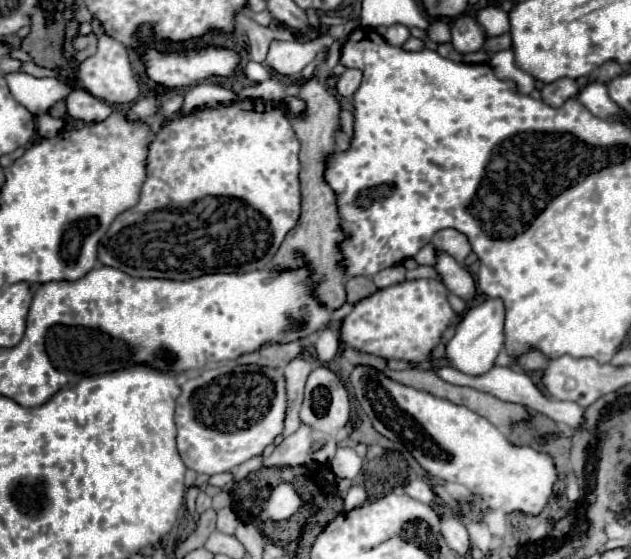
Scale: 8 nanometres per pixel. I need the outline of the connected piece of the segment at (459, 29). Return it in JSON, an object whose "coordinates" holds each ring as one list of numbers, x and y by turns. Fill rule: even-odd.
{"coordinates":[[458,16,454,20,452,26,452,46,460,52,460,54,468,54,468,52,478,52,484,48,486,36,482,32,482,28,478,26,478,22,470,16]]}

